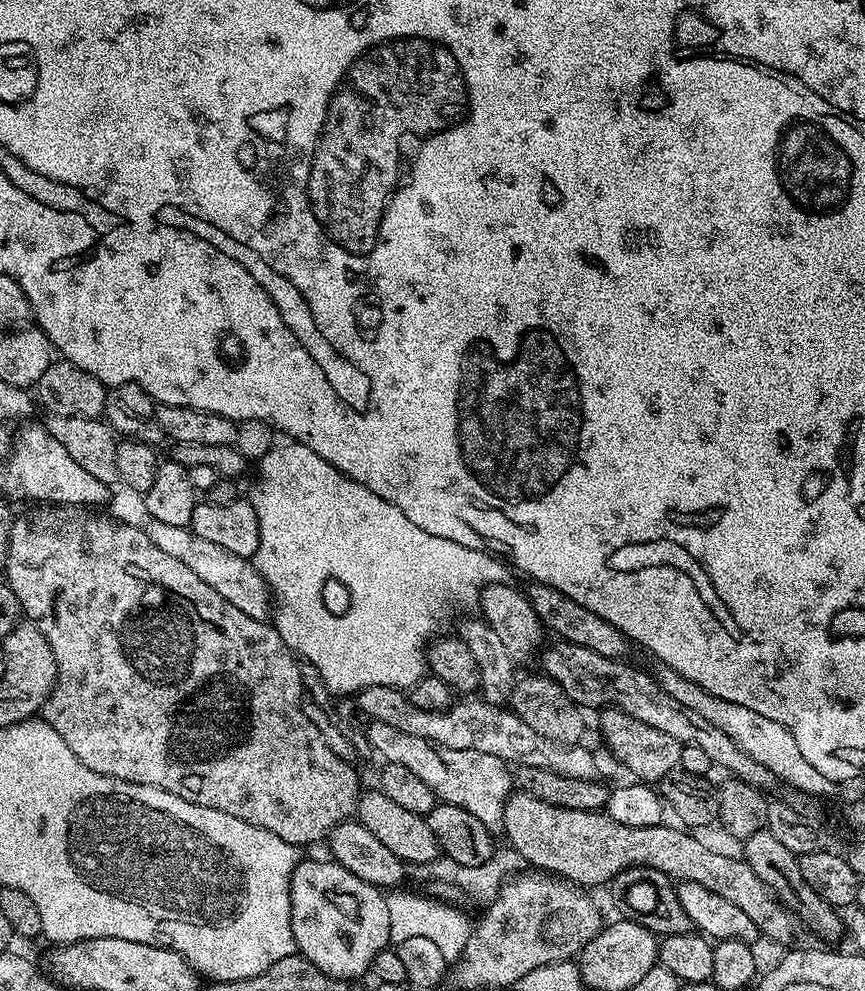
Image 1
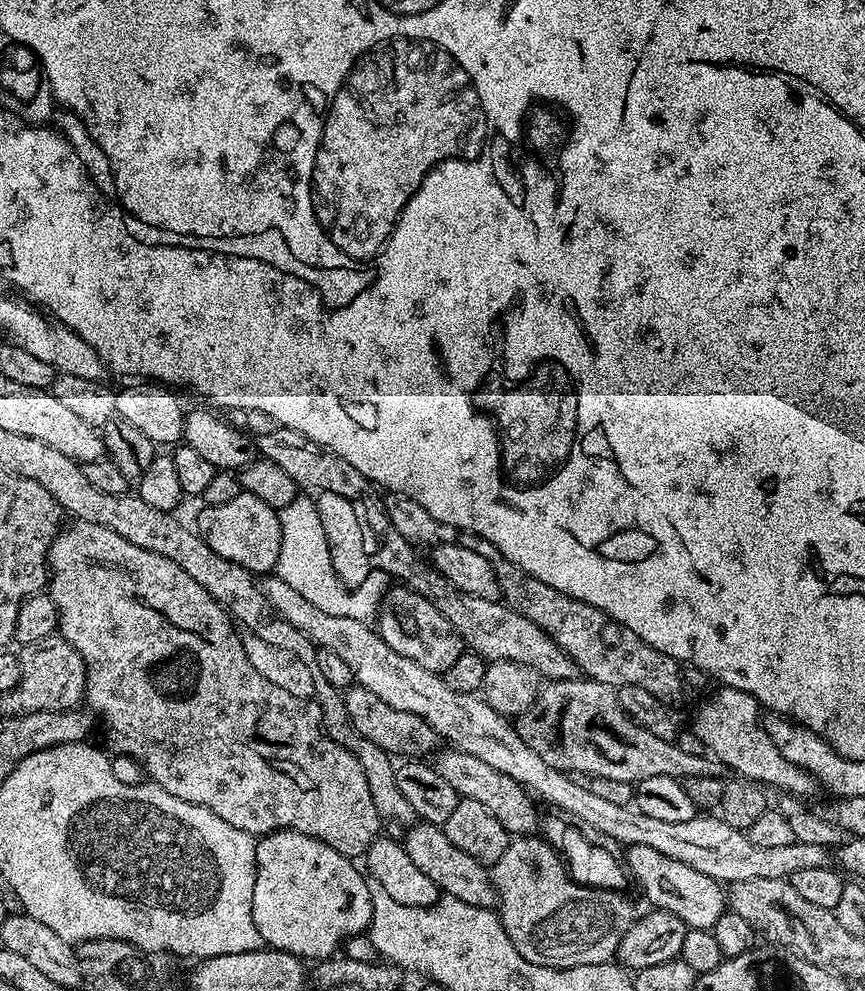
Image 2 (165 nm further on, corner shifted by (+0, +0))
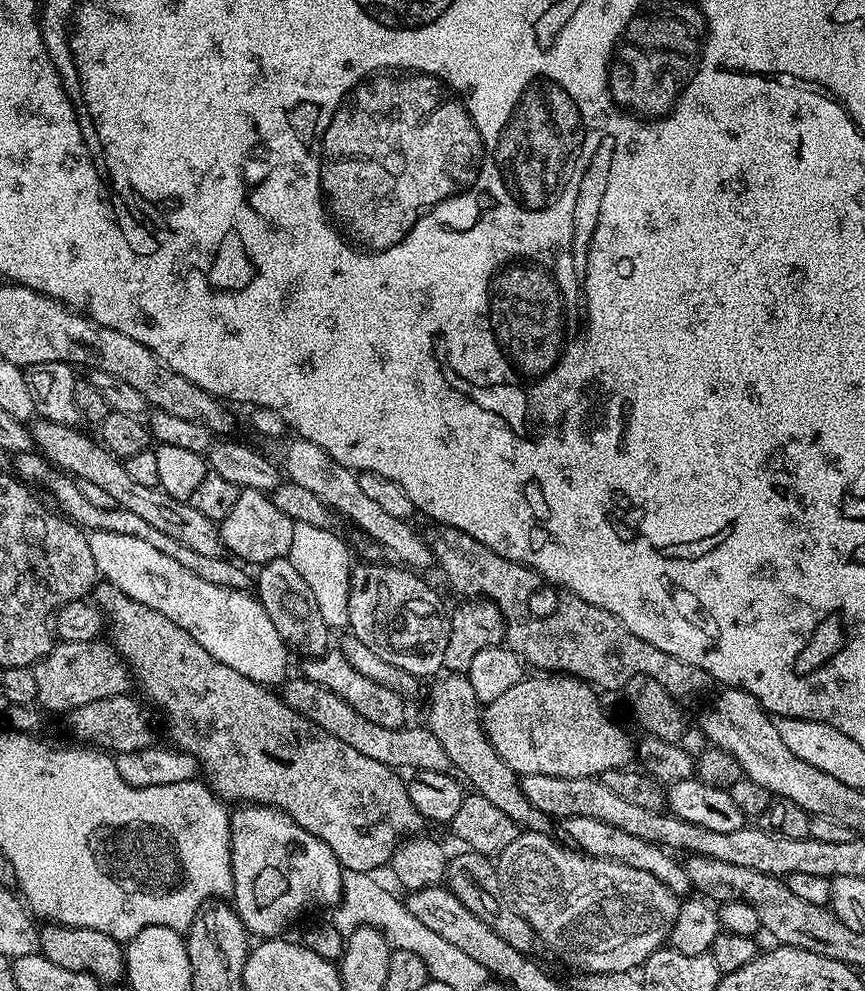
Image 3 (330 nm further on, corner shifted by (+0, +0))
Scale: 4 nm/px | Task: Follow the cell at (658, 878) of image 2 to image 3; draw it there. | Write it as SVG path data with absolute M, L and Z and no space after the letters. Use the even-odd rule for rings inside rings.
M570 817L563 821L562 826L565 834L573 840L571 843L583 852L605 856L607 860L617 860L626 866L634 866L634 870L646 870L646 874L654 874L654 878L658 878L658 882L662 882L662 886L669 888L678 898L687 897L693 891L683 863L679 859L676 861L677 857L669 854L659 844L636 838L633 834L626 834L607 822L596 821L590 817Z

